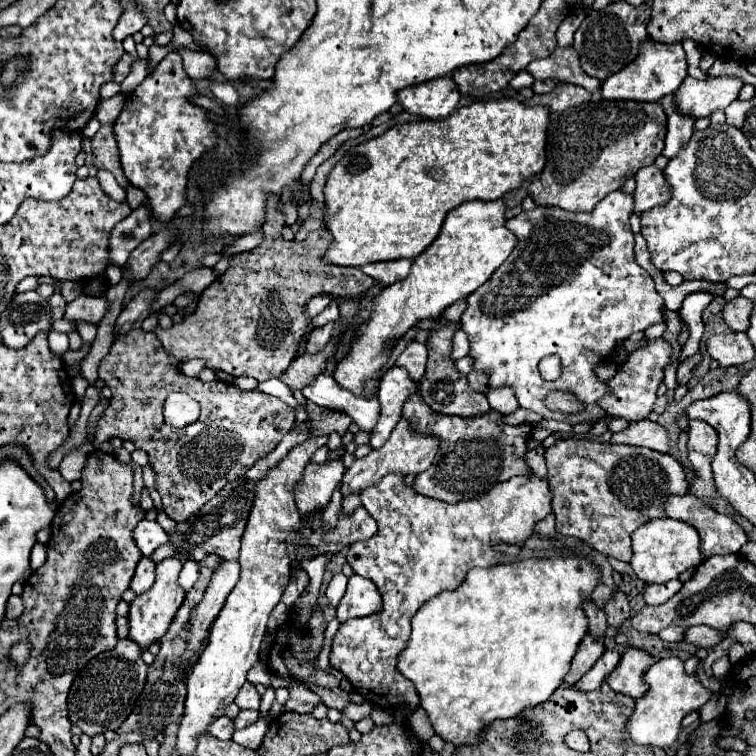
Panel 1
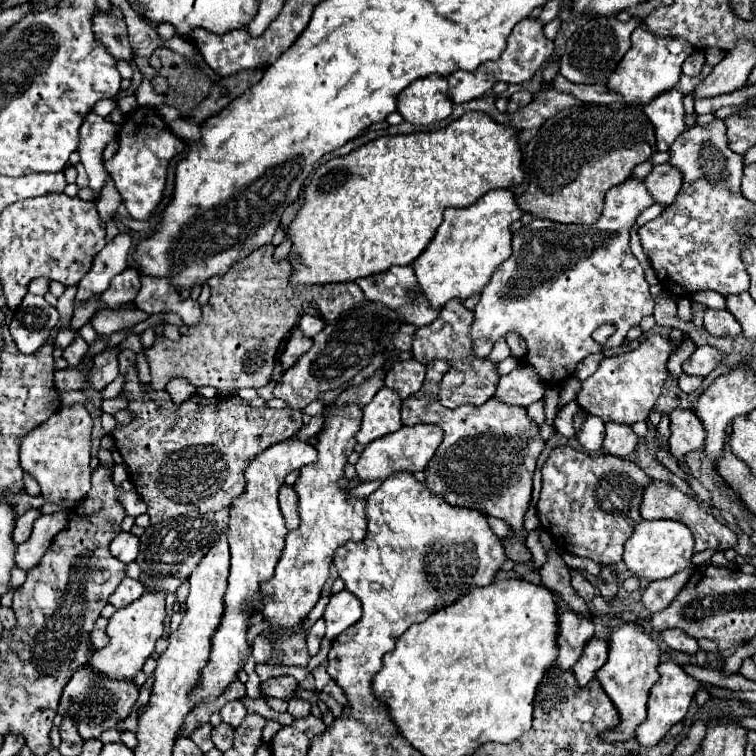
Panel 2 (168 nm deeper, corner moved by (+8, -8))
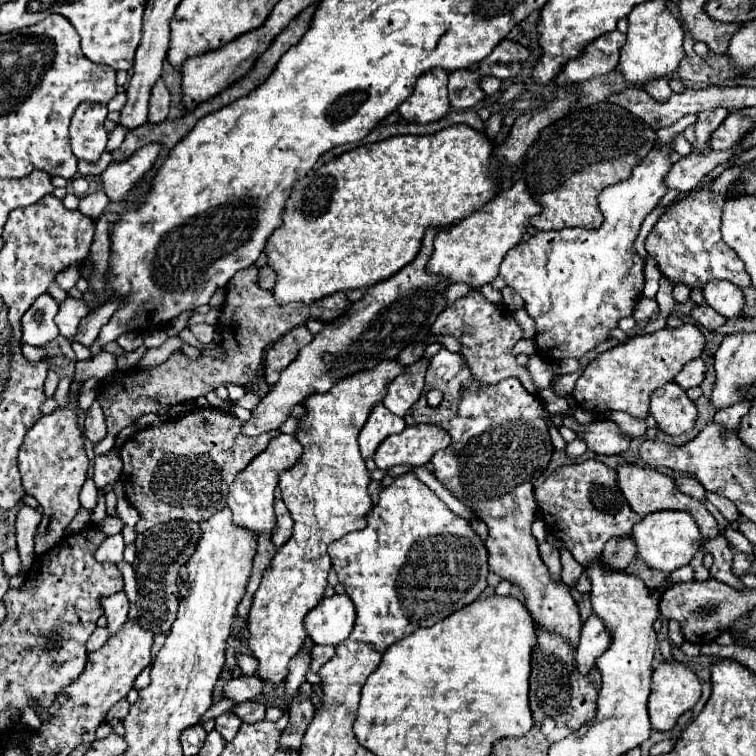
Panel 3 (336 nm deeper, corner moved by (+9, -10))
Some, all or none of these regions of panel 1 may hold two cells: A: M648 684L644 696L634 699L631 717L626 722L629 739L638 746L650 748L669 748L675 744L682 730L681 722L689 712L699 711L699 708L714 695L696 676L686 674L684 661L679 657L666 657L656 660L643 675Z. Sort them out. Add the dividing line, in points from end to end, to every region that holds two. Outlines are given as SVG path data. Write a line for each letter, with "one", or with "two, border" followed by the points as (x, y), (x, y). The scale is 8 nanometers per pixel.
A: one

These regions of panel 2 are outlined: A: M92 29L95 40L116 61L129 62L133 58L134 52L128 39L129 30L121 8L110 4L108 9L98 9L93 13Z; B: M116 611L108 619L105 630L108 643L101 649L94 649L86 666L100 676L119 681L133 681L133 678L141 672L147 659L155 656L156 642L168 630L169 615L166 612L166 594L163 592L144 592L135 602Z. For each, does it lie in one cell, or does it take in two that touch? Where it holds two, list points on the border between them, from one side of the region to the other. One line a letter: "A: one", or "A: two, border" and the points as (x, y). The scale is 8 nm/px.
A: one
B: one

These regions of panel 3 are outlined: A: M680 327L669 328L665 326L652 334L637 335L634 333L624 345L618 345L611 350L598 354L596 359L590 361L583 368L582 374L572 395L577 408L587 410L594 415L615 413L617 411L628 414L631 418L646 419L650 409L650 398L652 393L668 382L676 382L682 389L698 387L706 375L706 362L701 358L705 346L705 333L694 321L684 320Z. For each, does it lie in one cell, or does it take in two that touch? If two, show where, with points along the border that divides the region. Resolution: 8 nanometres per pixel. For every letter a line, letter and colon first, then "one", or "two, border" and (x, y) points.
A: two, border (699, 357), (690, 359), (679, 370), (673, 380)

